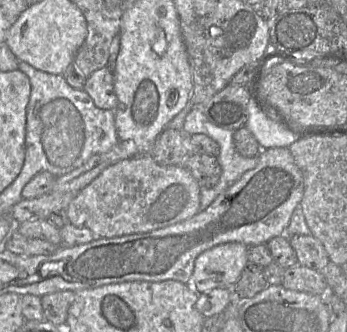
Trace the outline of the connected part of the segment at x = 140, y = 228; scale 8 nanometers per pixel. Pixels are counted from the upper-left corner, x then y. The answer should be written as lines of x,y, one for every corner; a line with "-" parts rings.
149,154
140,155
138,157
121,160
106,169
104,169
99,176
92,180
86,187
76,193
75,197
70,202
66,209
67,217
71,224
79,228
88,228
94,234
103,238
114,238
130,234
147,233
153,230
161,229
184,220
191,218
200,211
200,193
202,187
198,181
191,175
191,173
183,166
163,166
156,163

